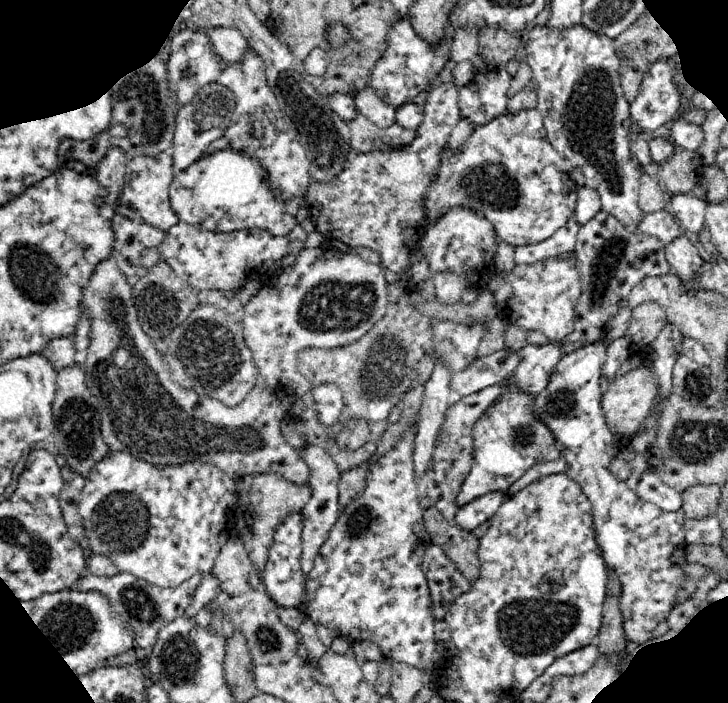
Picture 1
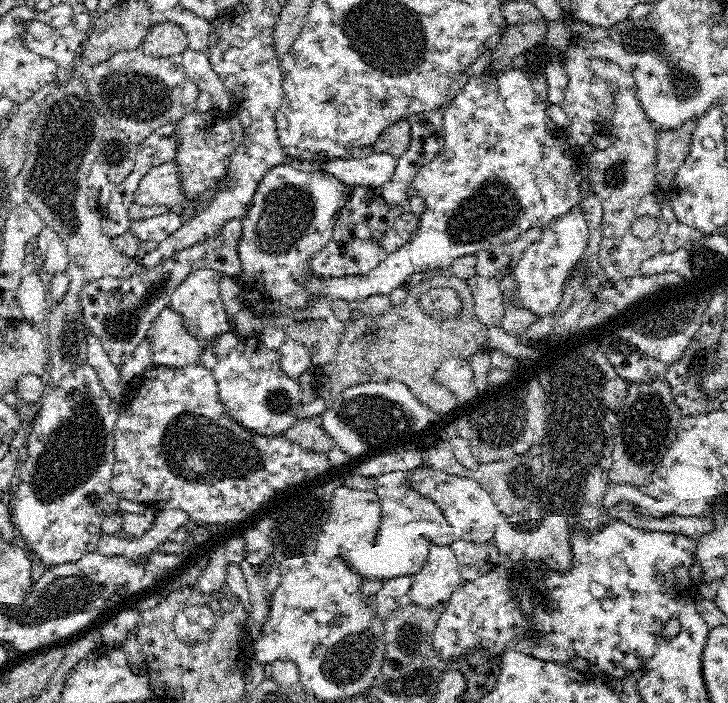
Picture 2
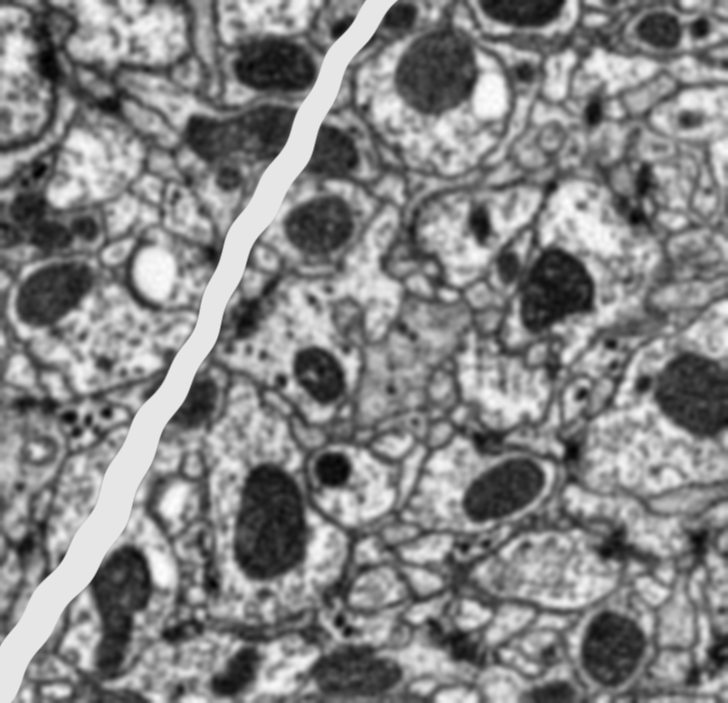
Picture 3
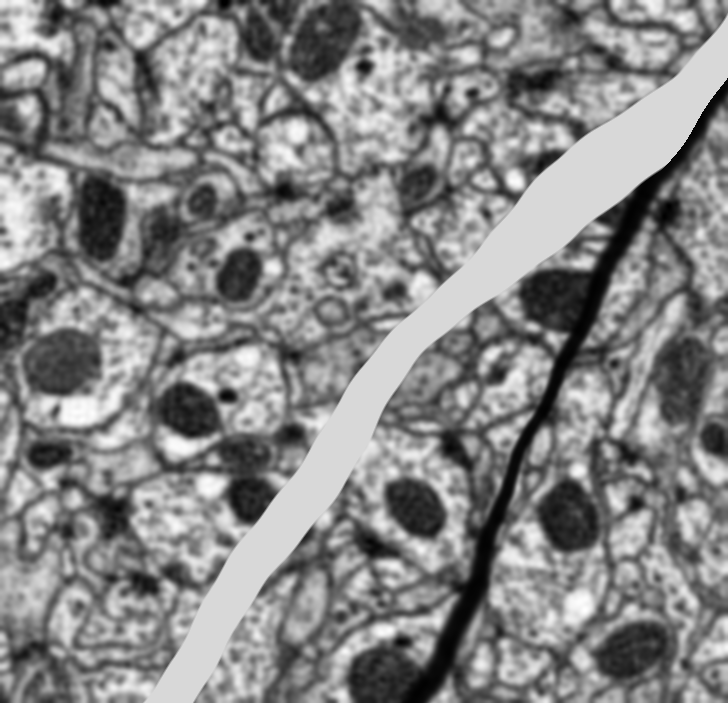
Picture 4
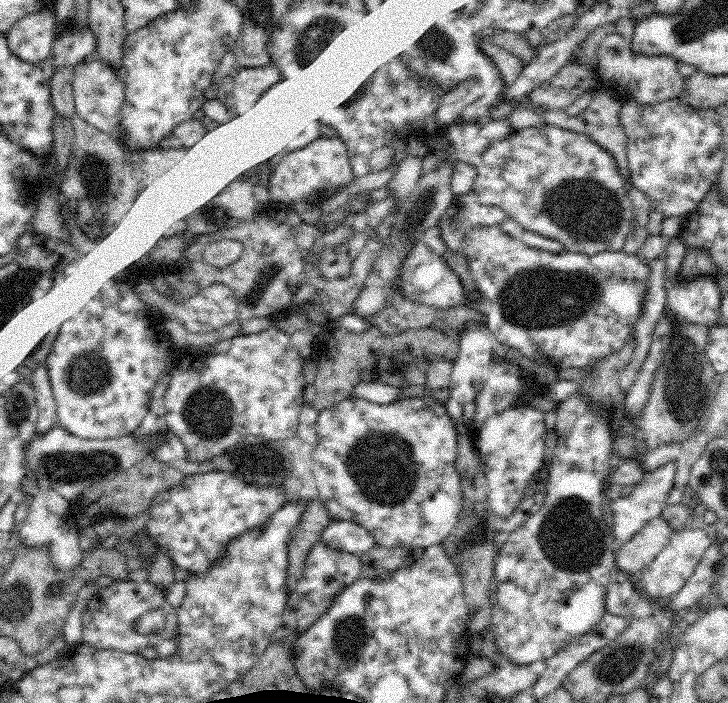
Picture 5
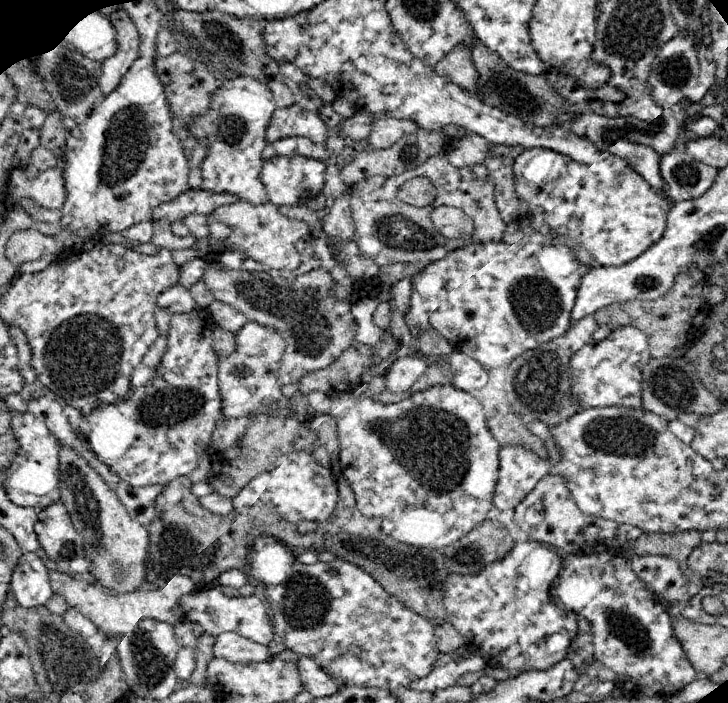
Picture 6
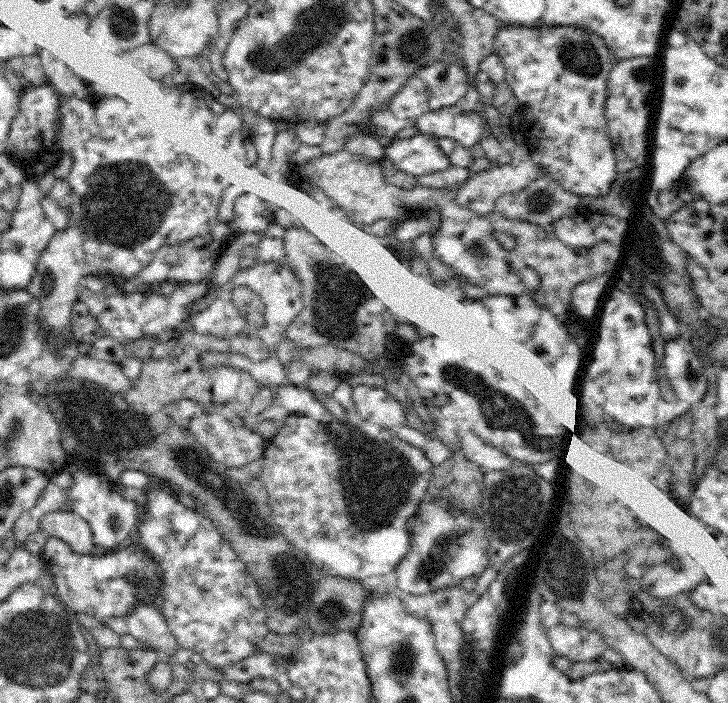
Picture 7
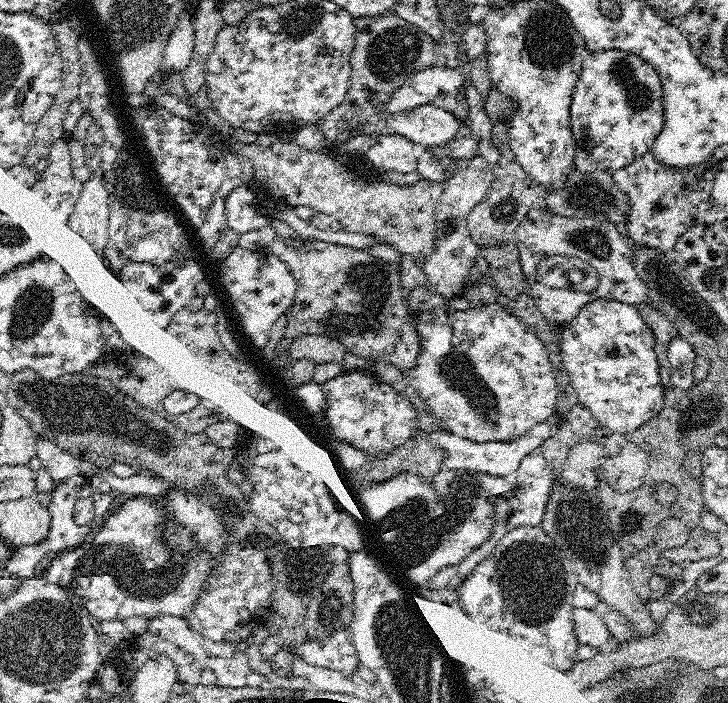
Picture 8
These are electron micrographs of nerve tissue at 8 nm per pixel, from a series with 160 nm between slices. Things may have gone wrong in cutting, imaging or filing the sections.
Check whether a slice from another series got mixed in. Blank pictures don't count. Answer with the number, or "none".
none

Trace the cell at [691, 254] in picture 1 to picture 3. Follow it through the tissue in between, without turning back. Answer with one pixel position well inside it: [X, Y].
[458, 699]

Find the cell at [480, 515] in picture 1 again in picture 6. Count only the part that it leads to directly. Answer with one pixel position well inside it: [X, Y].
[521, 468]

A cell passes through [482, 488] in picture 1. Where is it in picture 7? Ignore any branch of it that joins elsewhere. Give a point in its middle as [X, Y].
[217, 424]

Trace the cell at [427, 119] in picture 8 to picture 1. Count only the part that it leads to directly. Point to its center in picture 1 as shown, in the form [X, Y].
[144, 201]

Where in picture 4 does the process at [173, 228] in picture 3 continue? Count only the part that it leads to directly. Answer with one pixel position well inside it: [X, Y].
[228, 139]

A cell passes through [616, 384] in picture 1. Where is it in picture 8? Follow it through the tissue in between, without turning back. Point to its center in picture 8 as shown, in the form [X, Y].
[0, 435]

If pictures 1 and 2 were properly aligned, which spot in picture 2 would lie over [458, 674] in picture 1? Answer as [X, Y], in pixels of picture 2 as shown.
[471, 35]

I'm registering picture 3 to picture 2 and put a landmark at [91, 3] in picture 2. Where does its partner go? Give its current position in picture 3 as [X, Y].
[694, 693]

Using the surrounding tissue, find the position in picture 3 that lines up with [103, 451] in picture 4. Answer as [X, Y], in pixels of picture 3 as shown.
[527, 138]

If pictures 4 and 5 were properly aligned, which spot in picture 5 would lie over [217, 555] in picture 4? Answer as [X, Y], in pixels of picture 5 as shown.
[230, 556]

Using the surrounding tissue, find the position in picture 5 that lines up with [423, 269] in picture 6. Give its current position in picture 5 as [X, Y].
[268, 317]

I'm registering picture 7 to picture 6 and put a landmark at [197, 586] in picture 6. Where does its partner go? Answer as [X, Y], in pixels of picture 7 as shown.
[88, 457]

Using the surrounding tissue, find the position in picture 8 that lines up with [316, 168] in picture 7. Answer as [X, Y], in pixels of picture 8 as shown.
[294, 172]

